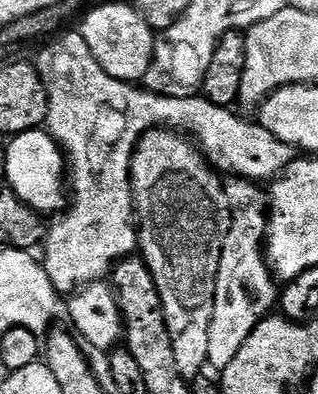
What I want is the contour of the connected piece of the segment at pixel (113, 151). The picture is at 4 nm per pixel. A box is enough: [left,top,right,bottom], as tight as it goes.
[36,32,296,295]

